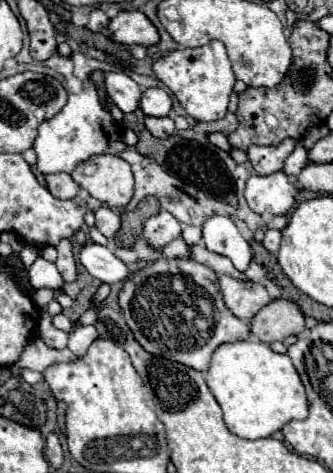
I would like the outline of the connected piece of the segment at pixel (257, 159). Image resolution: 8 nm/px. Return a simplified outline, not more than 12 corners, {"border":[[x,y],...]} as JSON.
{"border":[[296,140],[280,146],[252,144],[248,148],[256,174],[282,170]]}

